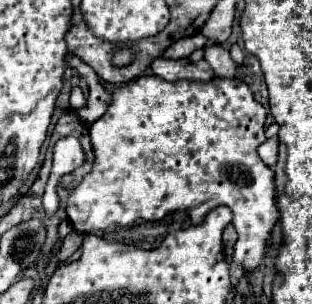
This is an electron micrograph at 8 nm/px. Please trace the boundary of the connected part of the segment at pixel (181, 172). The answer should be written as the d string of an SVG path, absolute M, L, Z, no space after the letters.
M143 75L135 81L131 81L129 85L117 89L113 93L113 101L109 105L109 109L105 111L103 117L99 117L97 121L91 123L91 145L95 151L95 163L89 175L83 177L83 181L75 187L73 195L69 197L67 203L67 217L71 221L71 225L75 227L75 231L79 233L93 233L97 229L107 229L109 225L131 225L135 219L147 219L147 221L159 221L163 219L167 213L173 211L187 211L193 209L201 203L205 203L205 207L215 207L215 205L229 205L233 211L233 225L237 229L237 243L235 243L235 251L231 265L239 265L243 271L253 271L257 269L263 259L267 257L269 249L271 249L271 231L275 227L275 223L279 221L279 209L275 205L275 173L271 167L265 167L265 163L261 163L261 159L257 157L257 147L267 139L265 137L265 117L267 111L261 103L255 101L251 89L247 87L247 83L243 83L241 79L211 79L209 83L193 83L193 81L175 81L169 83L157 75Z

